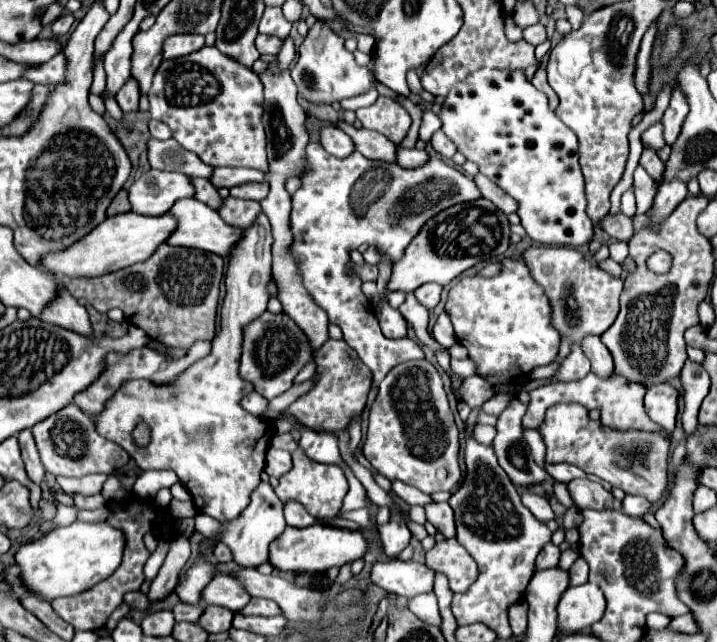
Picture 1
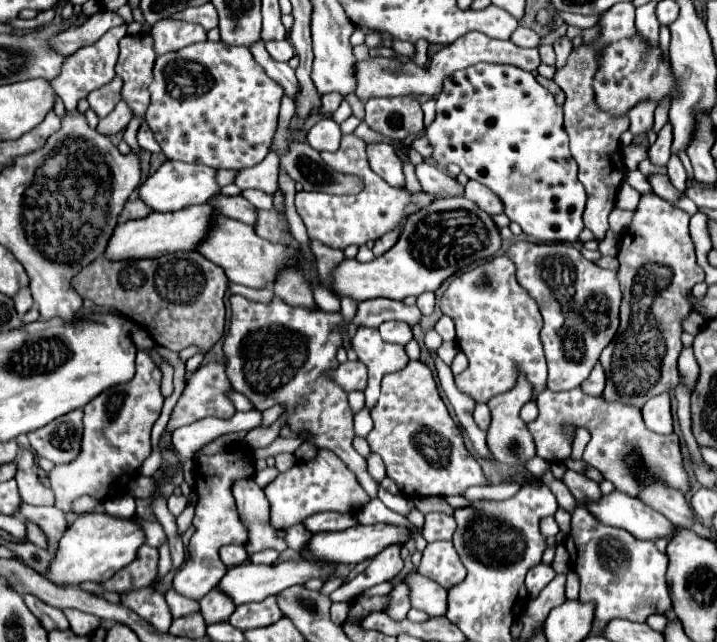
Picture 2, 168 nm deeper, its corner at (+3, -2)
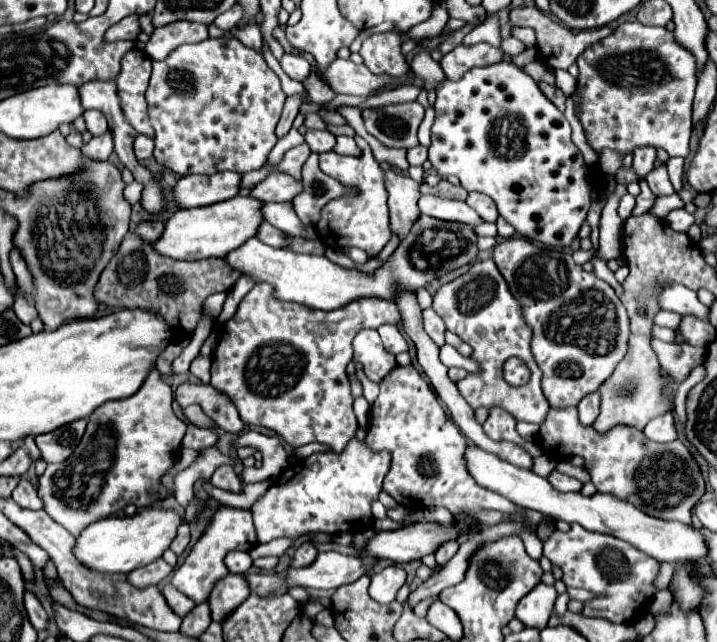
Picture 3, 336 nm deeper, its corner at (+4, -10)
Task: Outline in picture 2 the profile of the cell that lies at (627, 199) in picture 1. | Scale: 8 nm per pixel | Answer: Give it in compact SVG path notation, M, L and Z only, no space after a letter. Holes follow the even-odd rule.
M623 182L617 192L617 208L635 210L639 204L639 198L641 198L641 194L635 188L631 188L627 182Z

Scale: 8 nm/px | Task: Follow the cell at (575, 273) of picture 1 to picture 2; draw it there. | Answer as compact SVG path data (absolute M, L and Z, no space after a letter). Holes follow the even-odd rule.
M521 240L507 250L507 256L517 266L519 284L537 300L545 322L541 342L549 366L547 388L559 392L581 386L619 326L621 290L617 272L585 260L583 254L567 242L535 244ZM587 322L609 322L609 326L595 330Z

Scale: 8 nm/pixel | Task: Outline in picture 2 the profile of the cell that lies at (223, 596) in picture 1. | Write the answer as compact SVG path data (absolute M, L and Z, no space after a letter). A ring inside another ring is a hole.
M295 560L295 562L279 562L279 564L271 564L271 566L257 566L251 562L243 562L241 566L233 566L227 570L227 574L221 578L221 582L217 584L217 588L229 596L235 606L241 604L249 604L249 602L259 602L267 596L275 596L281 590L293 586L293 584L305 584L311 578L327 578L331 576L333 566L313 566L311 562L305 560Z

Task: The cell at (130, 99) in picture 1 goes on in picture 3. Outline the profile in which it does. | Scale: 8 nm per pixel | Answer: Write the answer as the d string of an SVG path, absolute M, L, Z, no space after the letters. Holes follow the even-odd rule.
M104 134L100 138L92 138L88 144L82 146L82 156L88 160L108 160L108 156L112 154L114 144L112 144L112 134Z

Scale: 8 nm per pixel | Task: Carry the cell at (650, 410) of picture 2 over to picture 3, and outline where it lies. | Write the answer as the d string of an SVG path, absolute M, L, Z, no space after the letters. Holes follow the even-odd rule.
M666 412L666 414L654 418L652 422L648 422L648 426L644 428L644 434L646 434L646 438L650 438L654 442L676 440L676 424L674 424L672 412Z

